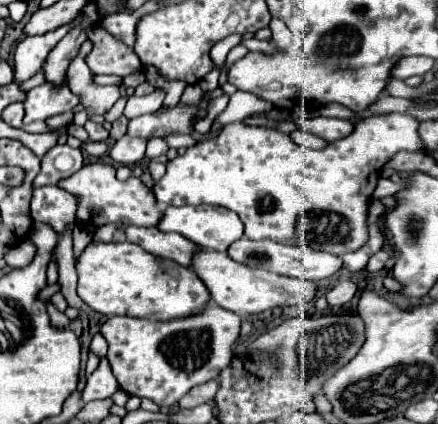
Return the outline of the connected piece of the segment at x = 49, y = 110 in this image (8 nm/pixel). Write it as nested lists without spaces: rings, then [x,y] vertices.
[[[64,78],[60,86],[52,86],[50,82],[44,82],[42,86],[32,88],[28,92],[28,98],[24,102],[24,108],[26,108],[24,124],[30,124],[34,120],[46,120],[60,112],[68,112],[78,102],[80,102],[80,96],[72,94],[72,90],[68,88],[68,78]]]

